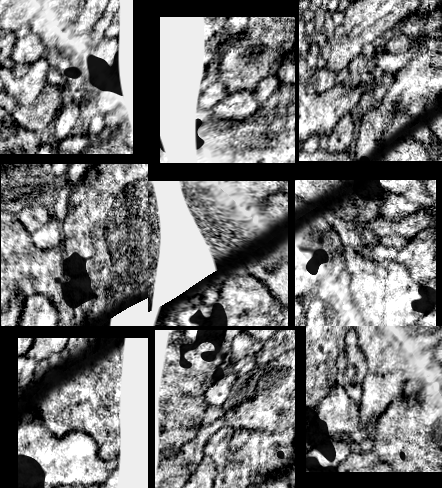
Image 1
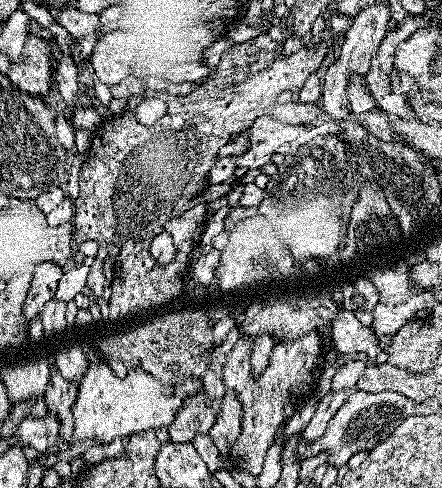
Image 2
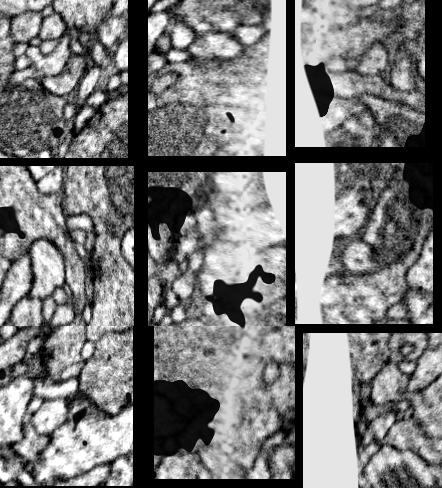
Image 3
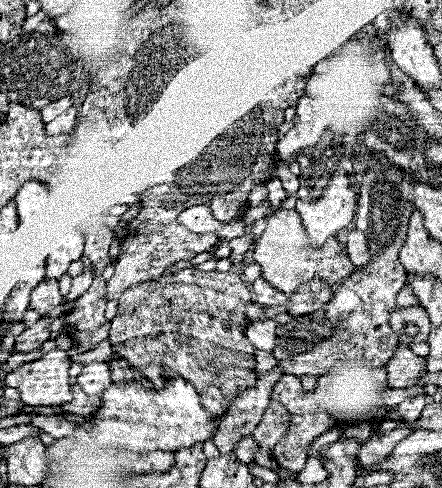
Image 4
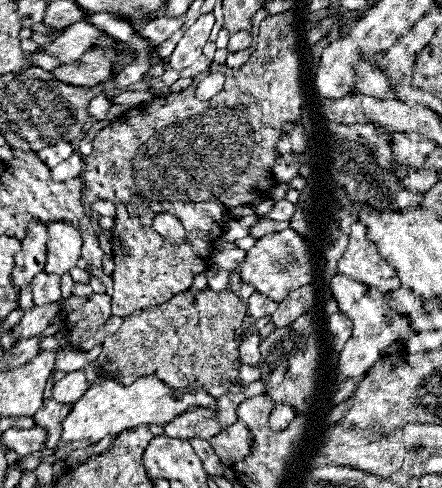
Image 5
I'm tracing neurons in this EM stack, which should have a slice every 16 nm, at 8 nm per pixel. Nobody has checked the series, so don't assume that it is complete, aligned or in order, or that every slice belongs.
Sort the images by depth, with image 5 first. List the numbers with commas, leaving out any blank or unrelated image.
5, 2, 1, 3, 4

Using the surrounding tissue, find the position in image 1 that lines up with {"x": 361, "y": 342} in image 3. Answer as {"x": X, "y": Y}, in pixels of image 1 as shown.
{"x": 316, "y": 362}

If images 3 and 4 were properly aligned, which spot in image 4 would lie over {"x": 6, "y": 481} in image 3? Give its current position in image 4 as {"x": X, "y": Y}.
{"x": 61, "y": 437}

